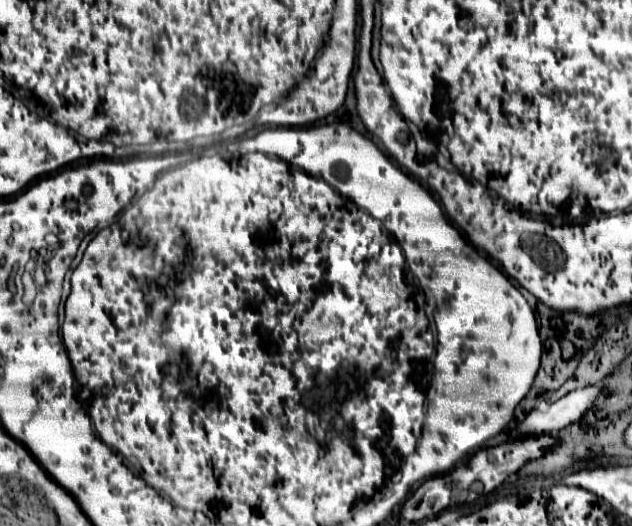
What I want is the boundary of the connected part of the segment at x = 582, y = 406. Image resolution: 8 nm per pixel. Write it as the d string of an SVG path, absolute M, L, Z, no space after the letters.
M601 383L587 385L583 389L575 389L551 403L547 409L533 409L527 419L517 427L519 433L557 433L571 423L579 423L587 411L595 407L595 403L609 395L607 387Z

